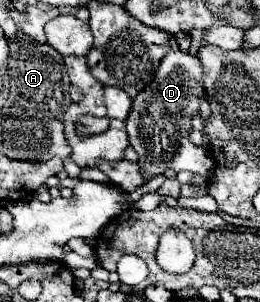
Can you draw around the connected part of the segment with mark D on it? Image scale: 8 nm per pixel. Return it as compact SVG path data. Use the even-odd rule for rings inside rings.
M178 50L162 60L154 80L146 86L146 90L142 90L134 98L134 106L126 120L126 128L128 134L138 134L138 146L134 148L140 148L140 168L144 174L158 176L164 174L166 168L174 168L176 172L188 170L204 178L210 176L214 168L210 152L194 146L188 140L192 112L200 108L200 94L204 94L202 78L204 72L198 58Z

